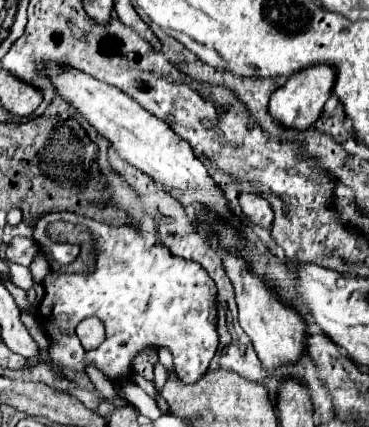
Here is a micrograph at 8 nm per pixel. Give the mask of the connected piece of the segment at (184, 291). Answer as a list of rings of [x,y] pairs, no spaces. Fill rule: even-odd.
[[[54,212],[46,214],[38,220],[32,238],[50,252],[52,260],[58,266],[68,266],[74,262],[74,258],[80,252],[80,246],[74,244],[58,244],[52,242],[46,236],[48,224],[64,220],[64,222],[74,222],[74,224],[84,224],[92,228],[92,238],[94,238],[94,268],[92,272],[84,274],[70,274],[70,272],[60,272],[52,268],[48,276],[44,278],[44,288],[46,294],[38,306],[38,322],[48,324],[48,338],[50,338],[50,358],[52,358],[52,368],[56,374],[62,374],[62,370],[72,370],[72,372],[84,372],[86,366],[98,368],[110,382],[132,382],[132,362],[138,354],[142,354],[146,348],[158,350],[158,348],[168,348],[173,357],[175,371],[186,384],[194,384],[206,374],[216,348],[218,348],[218,304],[216,304],[216,286],[214,280],[206,274],[206,270],[190,260],[178,258],[166,250],[166,246],[154,244],[148,246],[144,236],[134,228],[134,226],[112,226],[106,222],[90,220],[72,212]],[[96,316],[104,322],[106,326],[106,340],[96,348],[96,350],[84,350],[74,328],[84,320]]]

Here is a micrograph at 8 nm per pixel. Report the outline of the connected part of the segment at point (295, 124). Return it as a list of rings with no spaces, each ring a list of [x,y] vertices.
[[[310,66],[302,72],[288,78],[288,82],[278,88],[270,98],[270,116],[272,120],[282,128],[294,128],[294,130],[308,130],[322,114],[324,102],[330,98],[330,90],[334,84],[334,68],[332,66]]]

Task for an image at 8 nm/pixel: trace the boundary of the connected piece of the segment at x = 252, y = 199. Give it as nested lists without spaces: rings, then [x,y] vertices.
[[[240,194],[240,208],[242,208],[244,216],[246,216],[252,224],[262,226],[262,228],[266,228],[266,230],[272,228],[274,214],[272,214],[270,204],[268,204],[262,196],[256,196],[256,194]]]

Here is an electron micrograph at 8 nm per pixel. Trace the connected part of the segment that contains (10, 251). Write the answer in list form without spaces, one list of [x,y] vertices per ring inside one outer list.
[[[28,236],[12,238],[12,242],[6,248],[6,258],[22,266],[30,266],[36,254],[38,254],[38,244]]]

